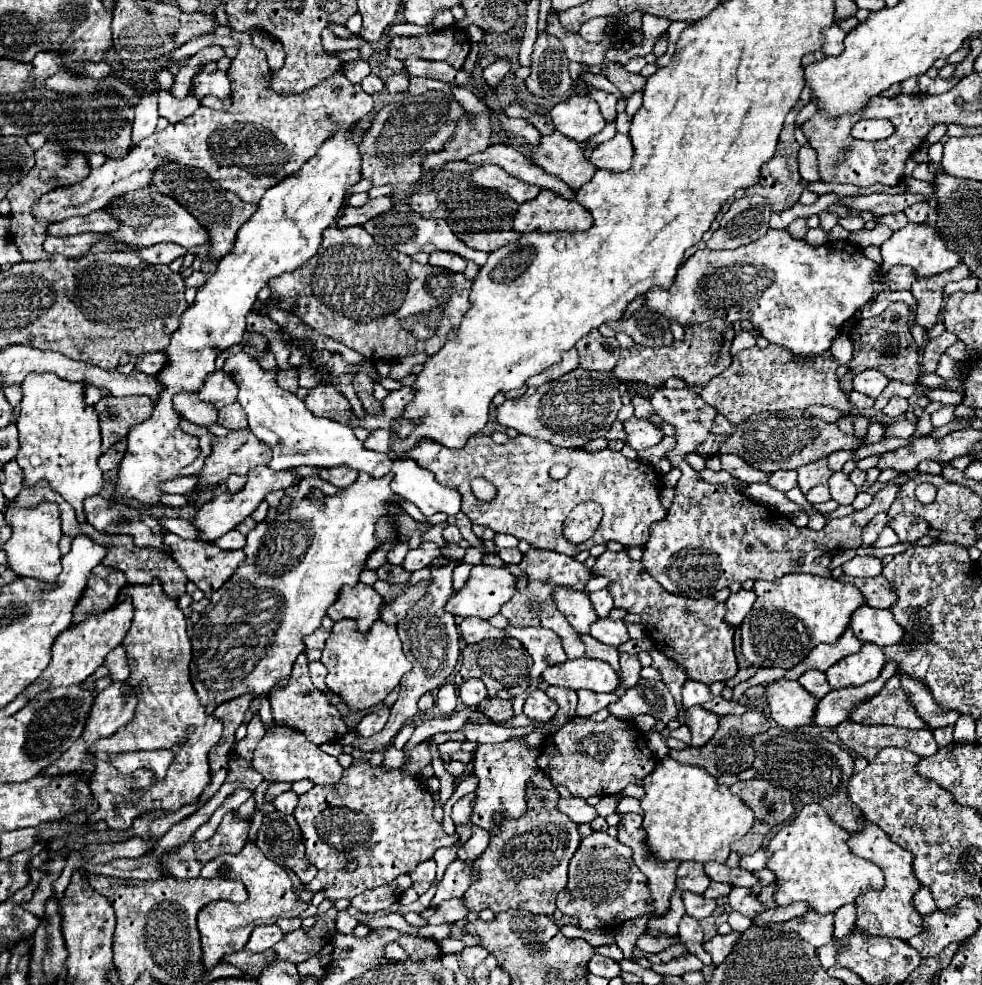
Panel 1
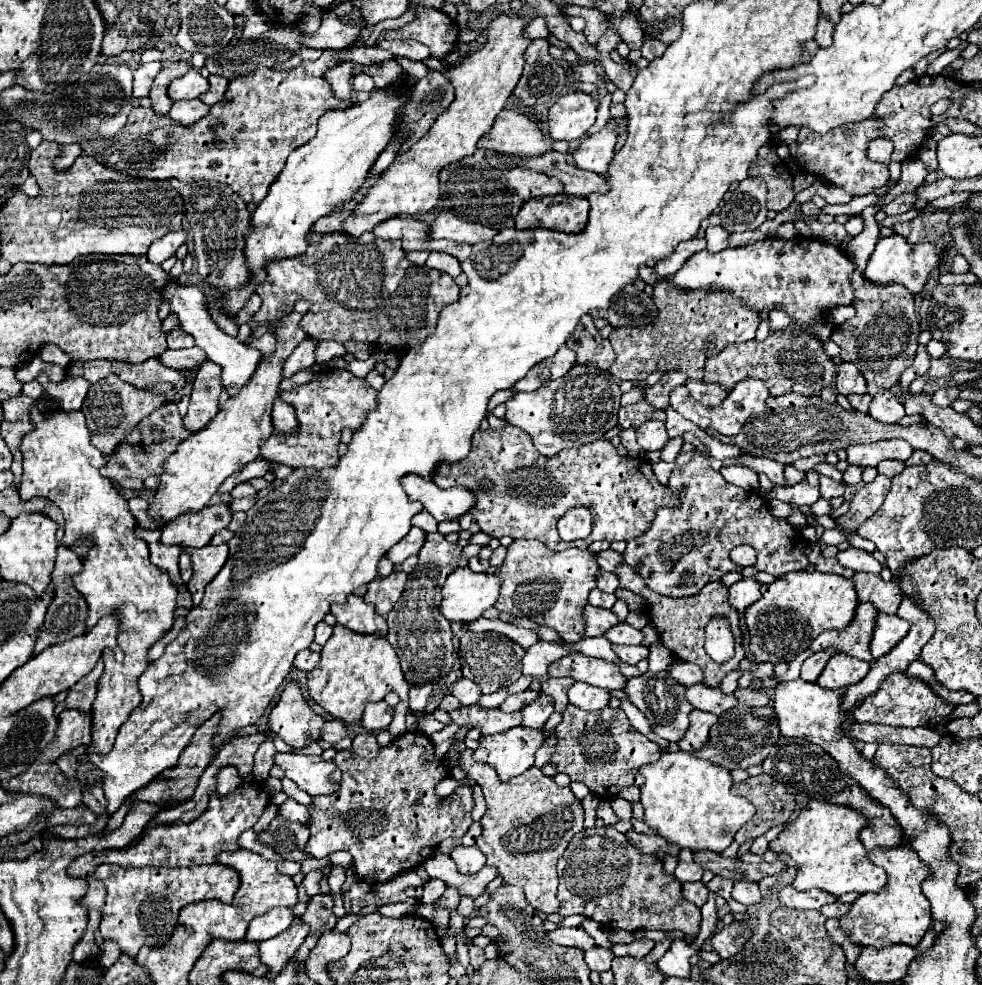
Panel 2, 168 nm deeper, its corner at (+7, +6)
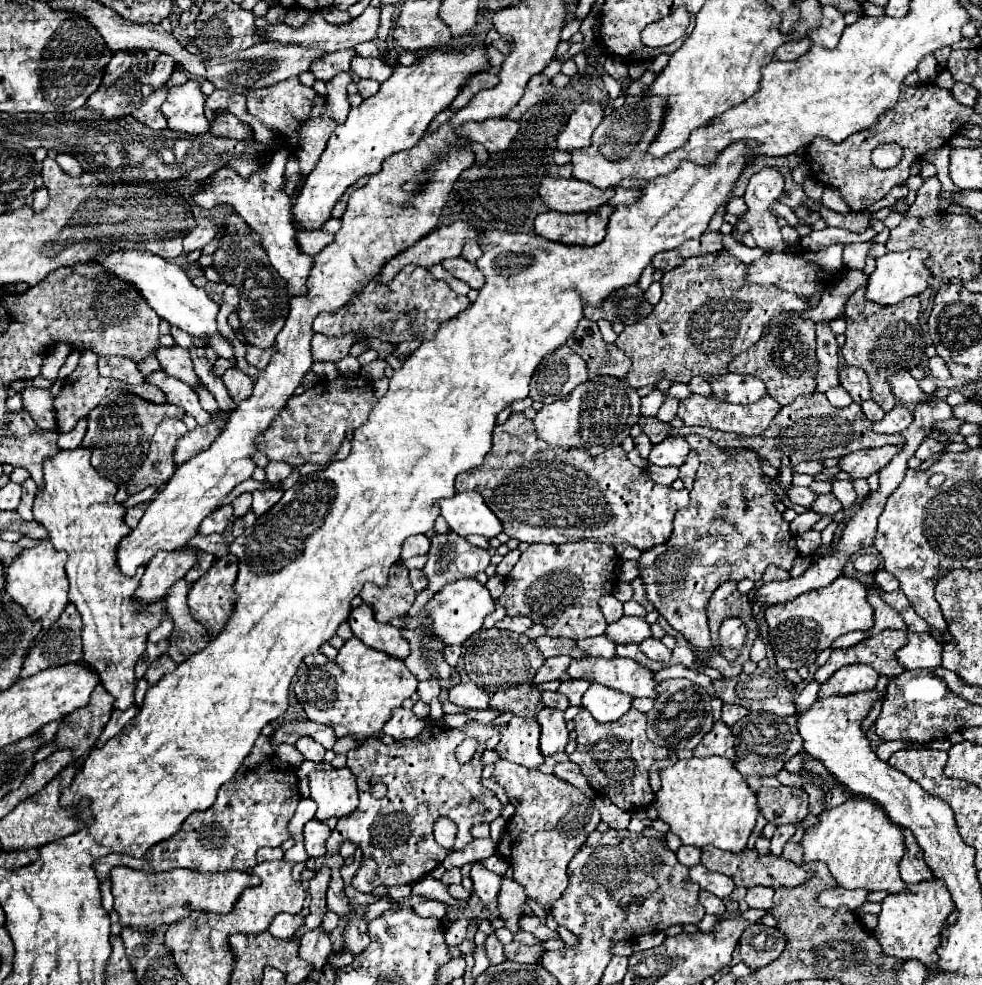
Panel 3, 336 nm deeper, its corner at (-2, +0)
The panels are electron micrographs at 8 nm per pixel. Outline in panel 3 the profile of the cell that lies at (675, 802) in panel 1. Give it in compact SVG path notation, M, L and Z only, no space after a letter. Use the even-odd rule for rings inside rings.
M689 758L659 772L661 788L657 792L659 820L681 838L681 844L703 848L713 844L719 850L743 850L757 822L759 808L753 790L745 778L733 768L729 758Z

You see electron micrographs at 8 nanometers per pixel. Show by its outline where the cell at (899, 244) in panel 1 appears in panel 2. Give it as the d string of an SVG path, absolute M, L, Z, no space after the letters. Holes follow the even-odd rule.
M888 236L878 240L876 250L872 252L868 266L864 270L864 278L876 286L886 284L902 284L912 294L918 294L928 280L928 274L940 266L940 258L936 256L936 248L932 244L908 244L902 236Z

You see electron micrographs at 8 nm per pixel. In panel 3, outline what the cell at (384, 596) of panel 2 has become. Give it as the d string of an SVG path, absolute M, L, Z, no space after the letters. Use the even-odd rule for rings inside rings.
M395 564L389 572L389 584L379 588L375 584L365 584L361 590L363 602L371 604L375 618L383 624L393 624L395 618L401 618L409 612L417 592L411 588L407 568Z

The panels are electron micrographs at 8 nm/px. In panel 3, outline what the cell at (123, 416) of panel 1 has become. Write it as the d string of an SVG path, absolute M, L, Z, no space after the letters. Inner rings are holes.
M115 390L103 398L95 412L89 414L89 428L81 444L93 450L91 464L99 470L99 474L119 482L117 486L123 486L121 482L129 482L135 470L143 464L157 424L165 418L181 418L183 414L185 412L175 404L153 404L125 390Z

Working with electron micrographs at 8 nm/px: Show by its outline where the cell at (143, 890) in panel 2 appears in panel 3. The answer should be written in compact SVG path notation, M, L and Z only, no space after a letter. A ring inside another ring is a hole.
M131 868L111 870L111 890L115 896L115 912L119 912L119 924L123 928L137 928L153 934L163 926L173 926L181 918L195 910L201 912L231 912L243 890L257 886L261 880L249 872L195 872L189 868L177 868L167 872L143 872Z

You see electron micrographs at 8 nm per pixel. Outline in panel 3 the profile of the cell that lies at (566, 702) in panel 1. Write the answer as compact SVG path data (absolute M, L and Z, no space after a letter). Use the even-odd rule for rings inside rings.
M563 680L557 692L567 696L569 706L581 706L581 696L585 694L587 688L589 688L589 682L585 680Z

